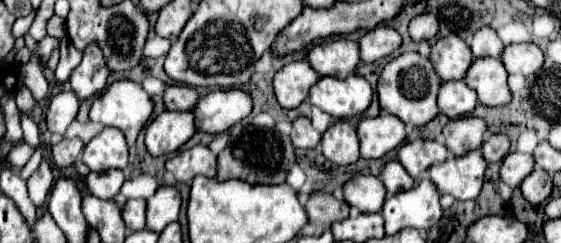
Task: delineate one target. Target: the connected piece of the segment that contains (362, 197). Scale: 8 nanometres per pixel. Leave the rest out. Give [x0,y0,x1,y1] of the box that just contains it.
[343,175,385,213]

